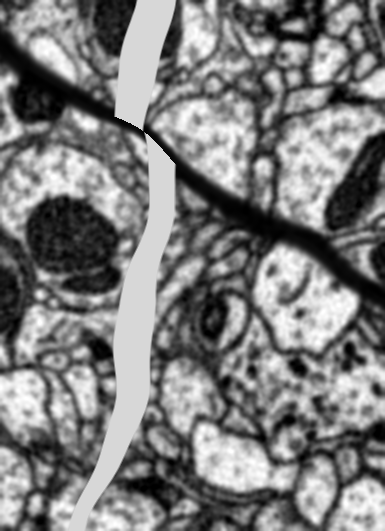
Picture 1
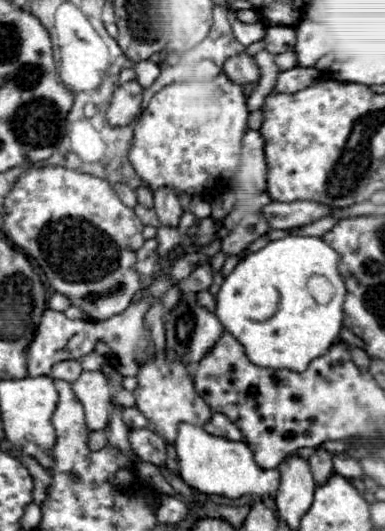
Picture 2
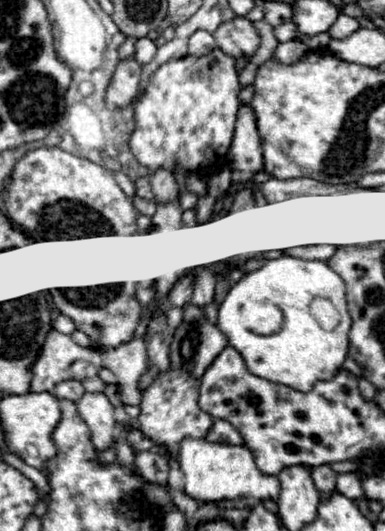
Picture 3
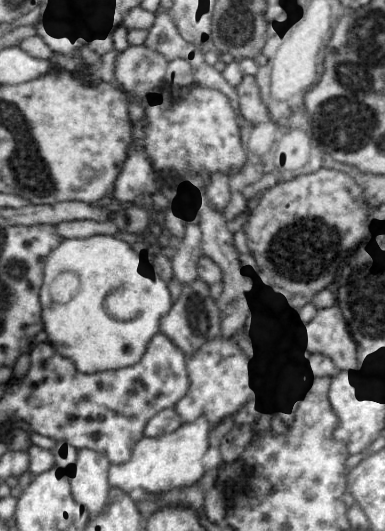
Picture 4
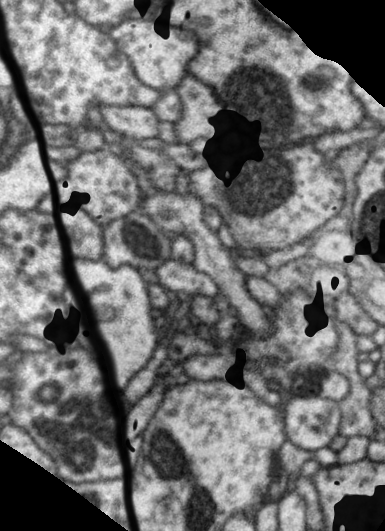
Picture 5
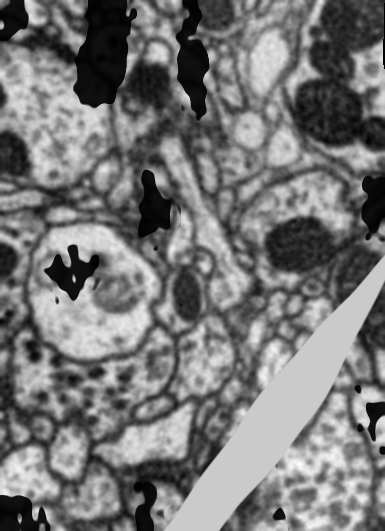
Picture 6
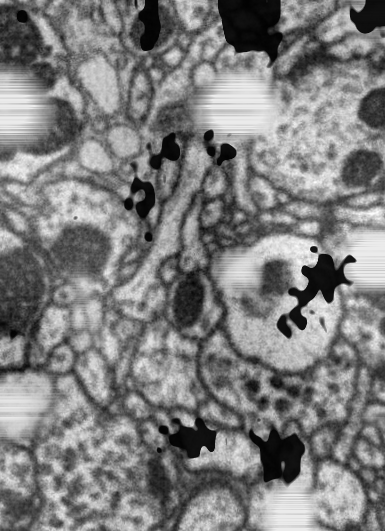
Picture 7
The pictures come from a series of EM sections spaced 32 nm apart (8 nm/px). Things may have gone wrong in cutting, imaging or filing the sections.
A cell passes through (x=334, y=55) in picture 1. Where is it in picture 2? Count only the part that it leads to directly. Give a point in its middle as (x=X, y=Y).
(x=314, y=39)

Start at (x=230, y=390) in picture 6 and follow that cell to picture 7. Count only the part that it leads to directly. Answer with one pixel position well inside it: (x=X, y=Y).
(x=135, y=405)

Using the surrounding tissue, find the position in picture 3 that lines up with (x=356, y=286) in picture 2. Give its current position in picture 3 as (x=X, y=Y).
(x=361, y=315)

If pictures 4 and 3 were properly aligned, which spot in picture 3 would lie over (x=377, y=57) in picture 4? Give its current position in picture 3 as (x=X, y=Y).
(x=2, y=32)

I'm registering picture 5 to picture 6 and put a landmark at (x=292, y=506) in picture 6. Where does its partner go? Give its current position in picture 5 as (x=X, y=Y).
(x=37, y=79)

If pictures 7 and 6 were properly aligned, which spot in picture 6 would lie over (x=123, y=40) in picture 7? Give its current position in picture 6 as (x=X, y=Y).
(x=240, y=22)

